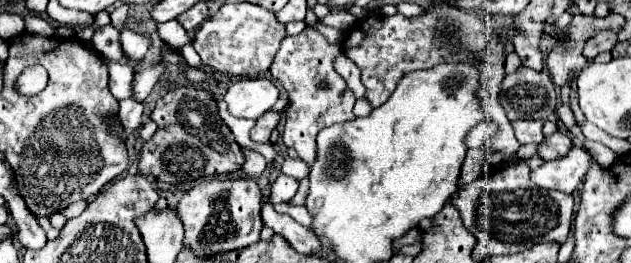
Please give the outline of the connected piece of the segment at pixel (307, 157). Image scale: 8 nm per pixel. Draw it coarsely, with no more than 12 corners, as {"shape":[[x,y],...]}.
{"shape":[[285,36],[269,68],[289,92],[283,142],[307,164],[321,128],[353,120],[341,46]]}

